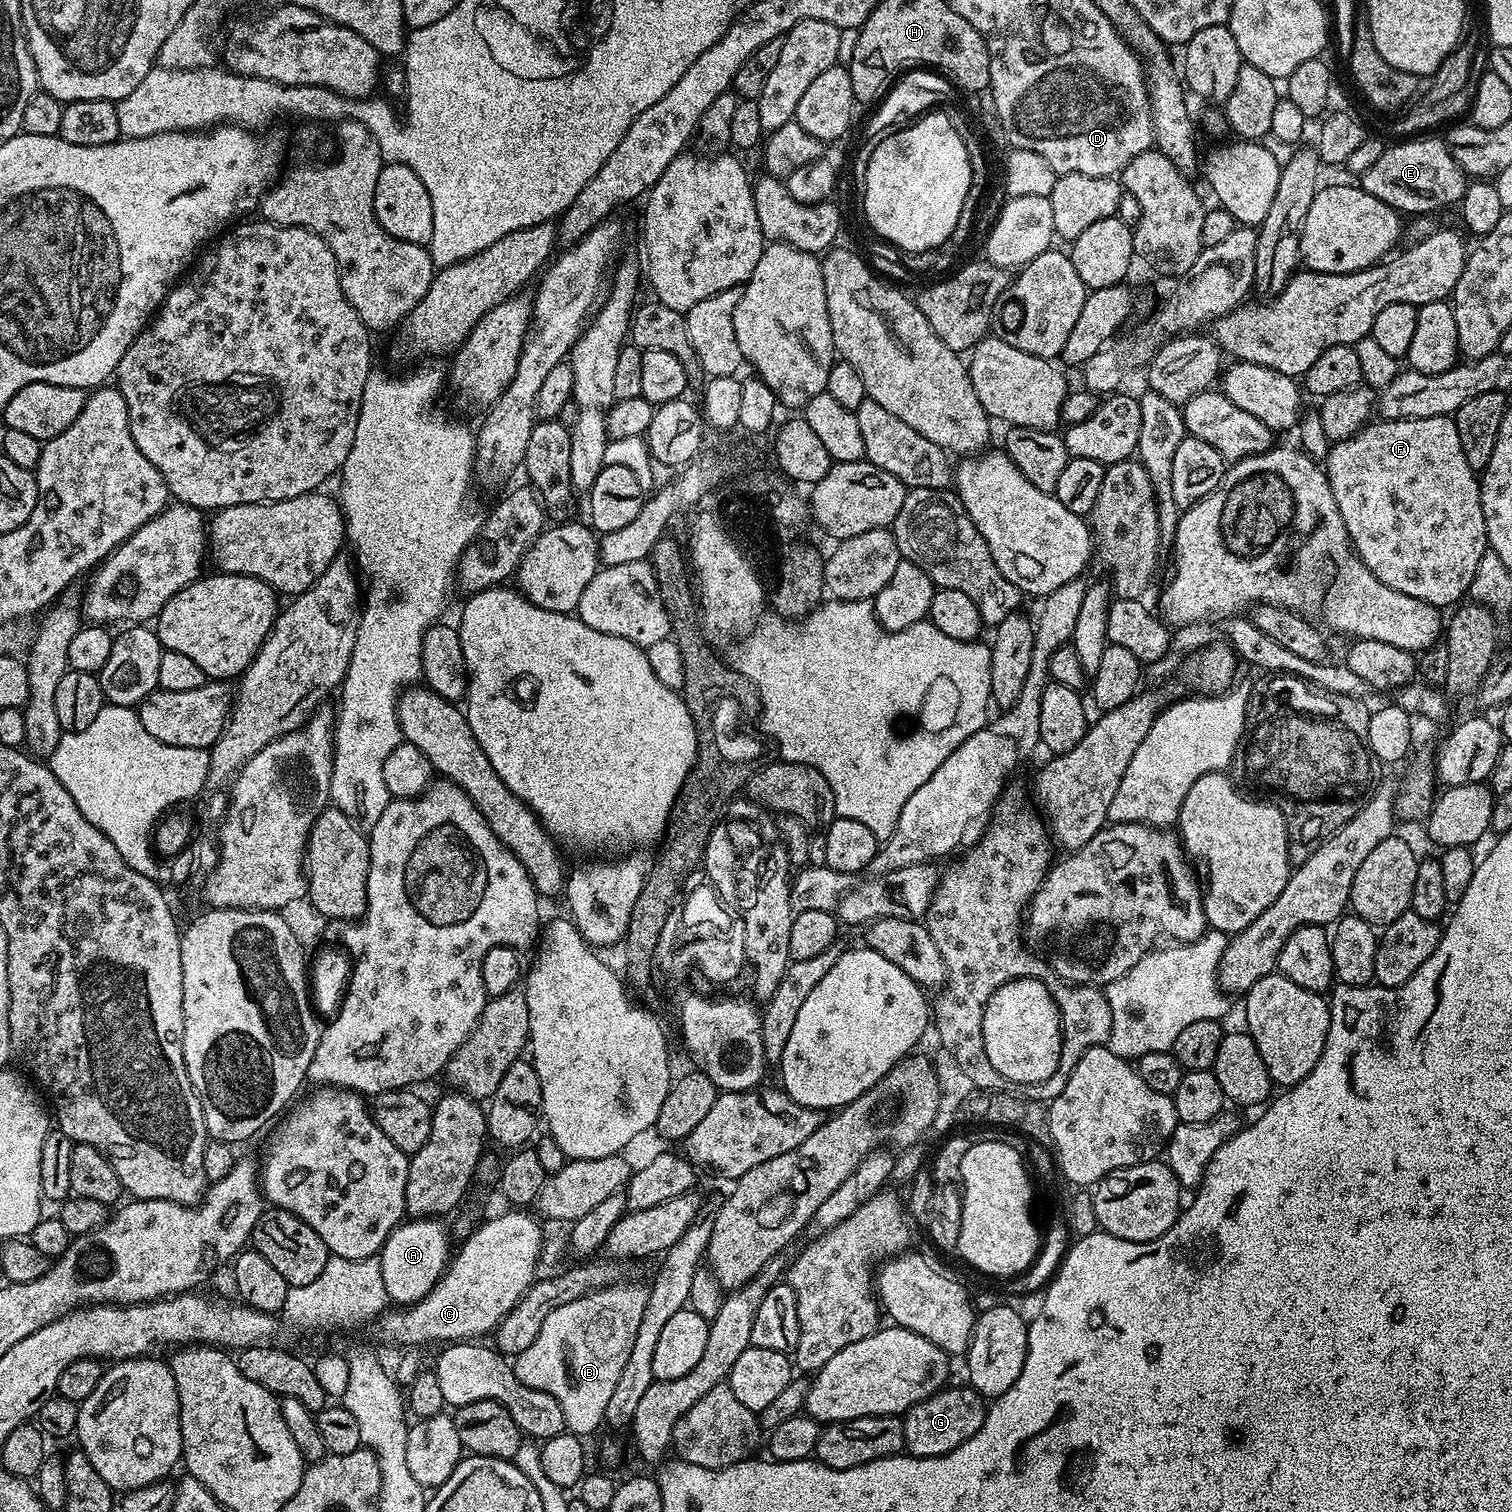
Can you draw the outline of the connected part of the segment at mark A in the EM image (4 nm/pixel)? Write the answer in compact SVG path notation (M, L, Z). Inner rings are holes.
M414 1218L392 1232L378 1253L388 1299L398 1306L417 1304L440 1280L450 1259L450 1238L441 1219Z

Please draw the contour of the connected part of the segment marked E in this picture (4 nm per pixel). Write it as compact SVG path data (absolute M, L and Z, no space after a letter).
M1420 134L1389 143L1378 162L1358 176L1359 188L1401 214L1436 214L1439 208L1459 205L1468 189L1469 177L1450 154L1447 143L1432 135L1436 134Z

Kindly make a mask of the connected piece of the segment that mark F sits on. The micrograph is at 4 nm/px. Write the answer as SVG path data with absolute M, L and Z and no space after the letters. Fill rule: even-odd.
M1452 416L1414 418L1413 420L1380 420L1369 423L1358 434L1345 440L1337 440L1329 447L1326 471L1330 490L1334 494L1334 502L1338 506L1338 514L1342 514L1342 522L1346 526L1348 537L1352 539L1356 555L1372 571L1374 578L1378 578L1378 582L1386 582L1390 590L1398 590L1398 594L1410 594L1410 598L1430 602L1441 610L1447 609L1447 604L1459 605L1468 596L1468 587L1470 582L1474 582L1478 562L1482 562L1482 554L1489 551L1488 535L1486 534L1486 518L1482 514L1478 474L1472 469L1470 462L1466 462L1466 454L1462 454L1458 426Z

